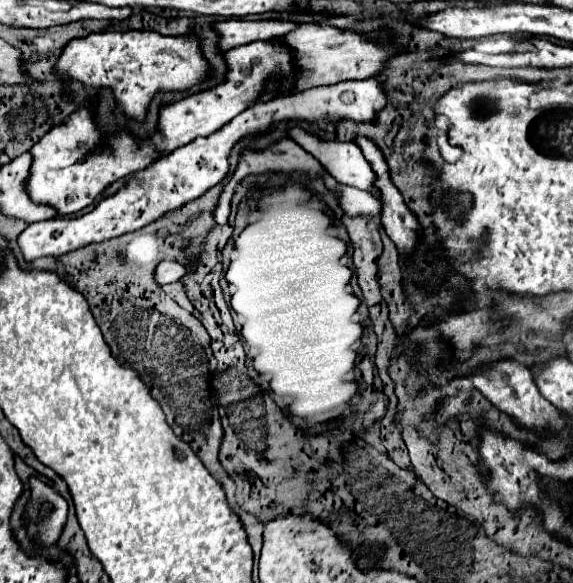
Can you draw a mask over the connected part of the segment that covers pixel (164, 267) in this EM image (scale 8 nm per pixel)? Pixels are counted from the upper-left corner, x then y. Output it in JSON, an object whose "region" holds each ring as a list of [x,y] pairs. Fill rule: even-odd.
{"region":[[[164,260],[156,266],[156,282],[158,284],[168,284],[180,280],[186,274],[186,266],[176,264],[172,260]]]}

